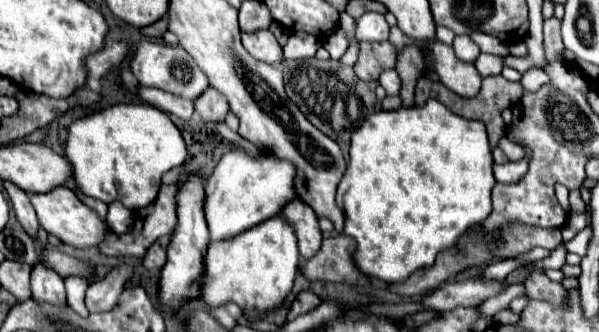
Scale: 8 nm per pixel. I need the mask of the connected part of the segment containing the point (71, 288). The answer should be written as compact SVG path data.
M68 276L64 278L65 290L68 305L79 315L89 316L89 312L85 307L85 293L88 288L86 279L79 276Z

